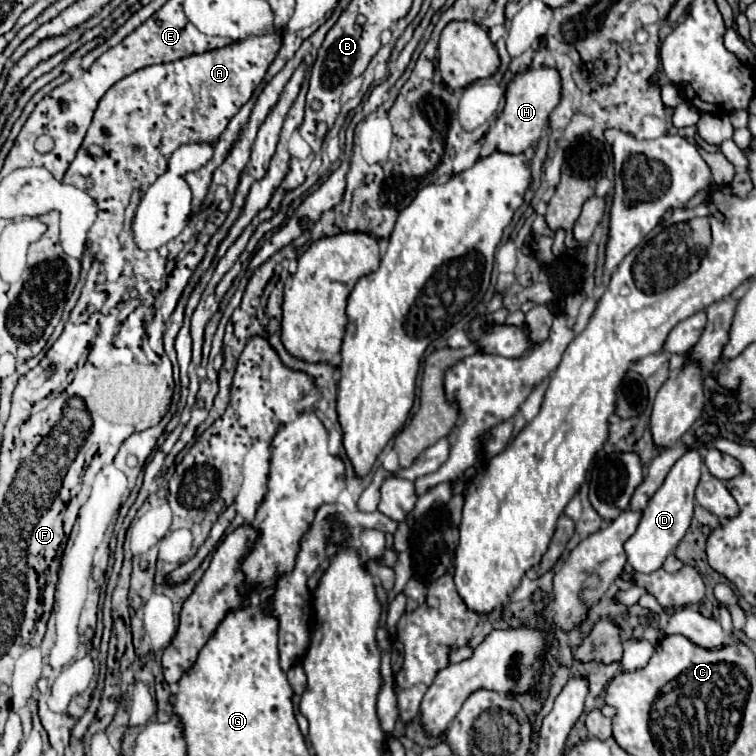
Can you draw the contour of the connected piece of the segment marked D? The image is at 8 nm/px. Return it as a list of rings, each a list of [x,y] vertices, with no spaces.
[[[690,449],[676,461],[664,485],[650,499],[648,507],[642,513],[636,533],[624,545],[628,553],[628,565],[632,571],[652,573],[662,569],[666,557],[676,551],[676,547],[688,533],[694,515],[694,491],[696,491],[696,483],[700,483],[700,467],[702,467],[702,457],[698,455],[696,449]]]

